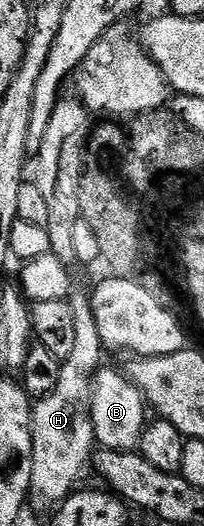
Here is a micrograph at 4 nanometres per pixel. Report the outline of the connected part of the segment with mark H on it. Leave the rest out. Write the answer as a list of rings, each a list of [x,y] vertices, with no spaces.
[[[72,292],[70,298],[73,307],[74,346],[69,359],[62,361],[61,376],[57,379],[57,387],[49,395],[38,398],[31,407],[31,434],[33,435],[33,479],[31,480],[30,504],[58,506],[80,484],[79,476],[83,468],[88,468],[93,450],[97,442],[93,423],[91,422],[91,392],[95,376],[104,364],[105,350],[101,343],[101,334],[97,332],[97,319],[93,319],[91,298],[86,292]]]

